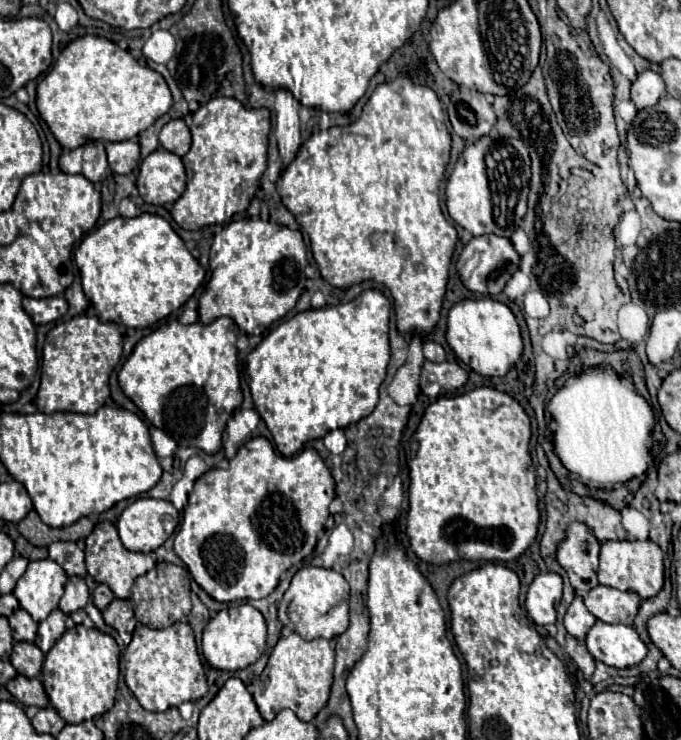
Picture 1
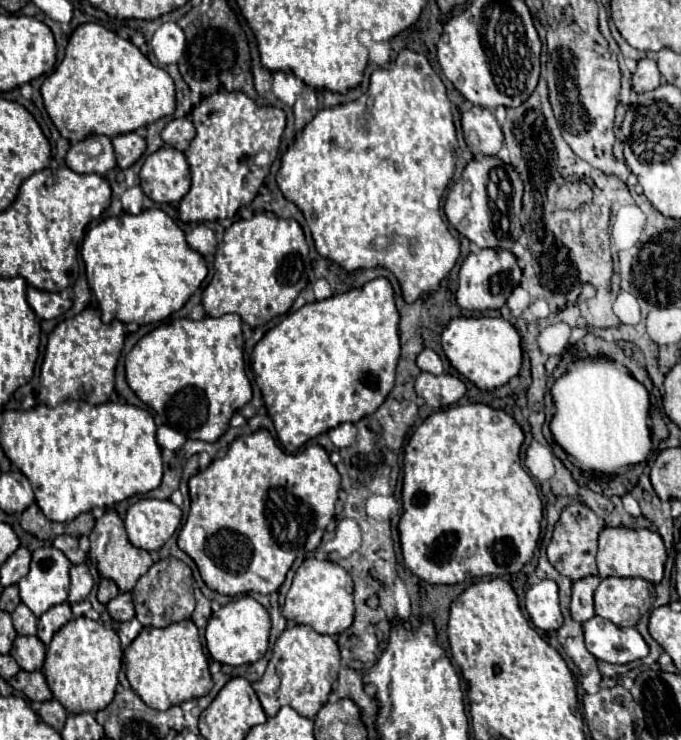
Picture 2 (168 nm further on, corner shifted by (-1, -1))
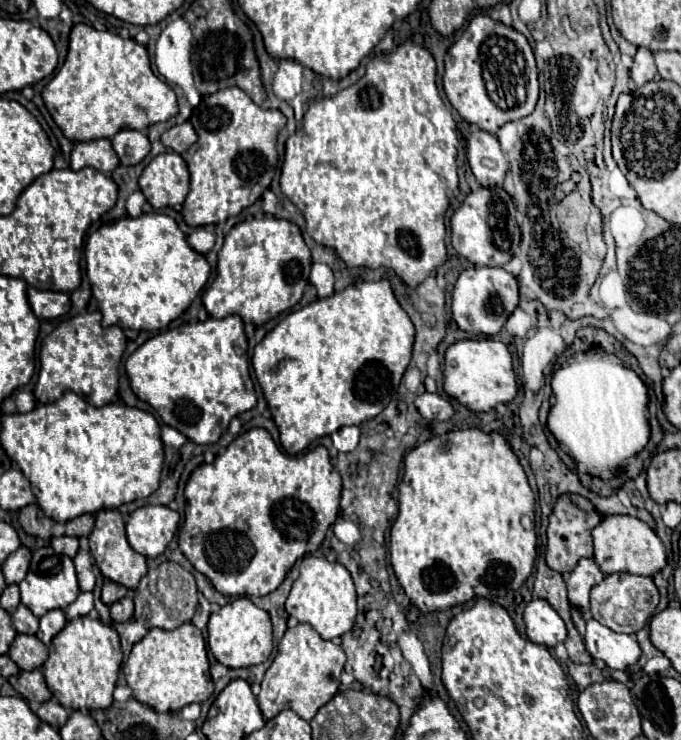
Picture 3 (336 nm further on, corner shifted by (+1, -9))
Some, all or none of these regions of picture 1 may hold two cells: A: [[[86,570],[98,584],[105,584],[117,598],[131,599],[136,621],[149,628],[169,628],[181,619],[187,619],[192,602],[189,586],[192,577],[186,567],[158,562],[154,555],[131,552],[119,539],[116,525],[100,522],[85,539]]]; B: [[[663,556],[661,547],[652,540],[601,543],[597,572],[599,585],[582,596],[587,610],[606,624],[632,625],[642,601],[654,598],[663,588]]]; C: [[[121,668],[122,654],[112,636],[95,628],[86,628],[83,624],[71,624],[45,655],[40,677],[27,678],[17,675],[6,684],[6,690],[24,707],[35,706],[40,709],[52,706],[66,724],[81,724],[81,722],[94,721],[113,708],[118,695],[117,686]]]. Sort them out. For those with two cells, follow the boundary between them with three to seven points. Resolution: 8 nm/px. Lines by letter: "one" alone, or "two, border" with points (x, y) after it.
A: two, border (155, 562), (152, 568), (134, 581), (130, 591), (130, 598)
B: two, border (599, 585), (615, 587), (622, 591), (632, 591), (642, 600)
C: two, border (40, 677), (39, 679), (50, 705)

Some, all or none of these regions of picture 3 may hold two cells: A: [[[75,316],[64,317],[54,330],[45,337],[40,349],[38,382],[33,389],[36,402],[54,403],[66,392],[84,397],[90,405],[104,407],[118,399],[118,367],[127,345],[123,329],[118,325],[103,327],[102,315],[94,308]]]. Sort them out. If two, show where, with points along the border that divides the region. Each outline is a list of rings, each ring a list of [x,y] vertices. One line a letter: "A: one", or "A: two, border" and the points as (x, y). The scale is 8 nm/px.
A: one

